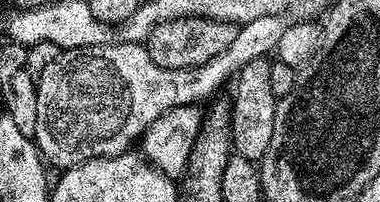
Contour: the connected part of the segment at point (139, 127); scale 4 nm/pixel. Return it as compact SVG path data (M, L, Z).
M284 16L280 17L260 17L248 21L246 25L237 29L235 39L231 39L231 43L227 43L227 47L223 51L219 51L219 55L215 55L215 59L207 59L207 63L196 65L195 67L179 67L178 69L168 69L167 67L159 67L159 63L155 63L155 59L151 59L148 48L144 44L135 41L121 41L111 45L92 45L91 47L83 47L82 49L66 49L58 52L55 63L51 63L45 70L43 75L36 78L37 82L37 102L39 103L39 115L35 115L35 131L32 138L37 142L37 148L41 150L42 158L50 166L53 165L57 171L73 169L76 165L82 165L84 161L90 161L96 157L118 157L121 153L126 152L130 148L129 145L138 140L145 130L151 127L151 123L155 123L155 119L159 119L159 115L163 115L167 111L171 111L175 107L183 107L184 105L195 105L205 103L214 96L213 93L225 80L236 78L237 72L247 63L251 63L251 59L259 59L260 57L268 58L274 52L279 43L279 35L283 35L287 24Z

